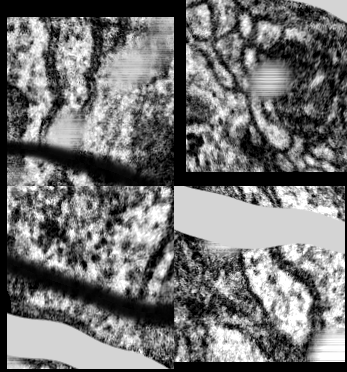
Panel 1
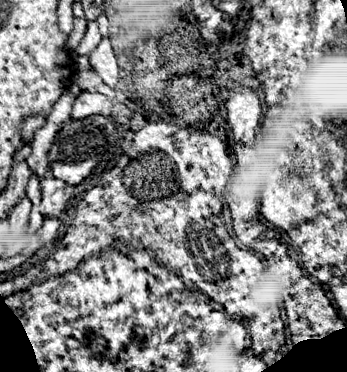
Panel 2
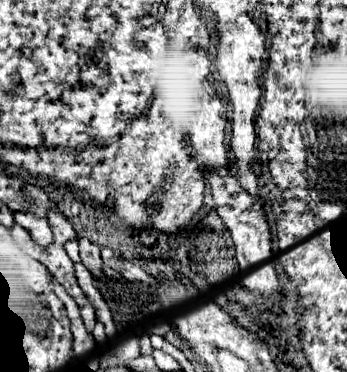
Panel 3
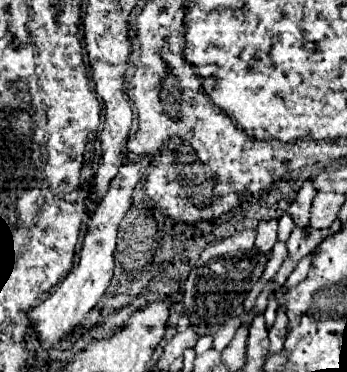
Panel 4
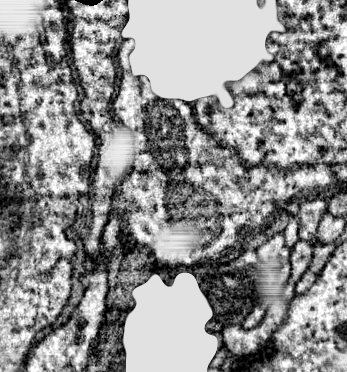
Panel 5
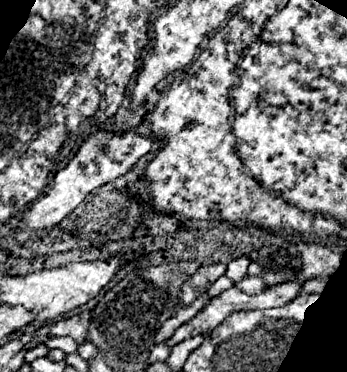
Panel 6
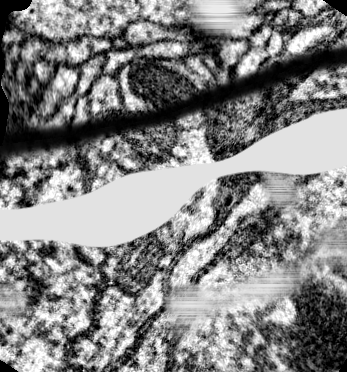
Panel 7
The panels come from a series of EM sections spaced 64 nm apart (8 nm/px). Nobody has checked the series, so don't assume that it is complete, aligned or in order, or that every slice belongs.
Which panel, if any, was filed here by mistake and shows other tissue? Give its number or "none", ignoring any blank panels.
none

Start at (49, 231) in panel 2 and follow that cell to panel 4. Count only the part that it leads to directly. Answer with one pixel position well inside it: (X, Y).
(286, 225)

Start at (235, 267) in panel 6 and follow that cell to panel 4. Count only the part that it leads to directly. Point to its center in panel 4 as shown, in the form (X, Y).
(301, 208)

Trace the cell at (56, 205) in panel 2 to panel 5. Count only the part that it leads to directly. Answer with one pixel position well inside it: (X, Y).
(275, 252)

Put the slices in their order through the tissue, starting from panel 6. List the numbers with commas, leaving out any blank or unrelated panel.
6, 3, 4, 1, 5, 7, 2

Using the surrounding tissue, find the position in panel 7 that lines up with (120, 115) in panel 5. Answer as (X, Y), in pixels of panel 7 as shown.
(161, 297)

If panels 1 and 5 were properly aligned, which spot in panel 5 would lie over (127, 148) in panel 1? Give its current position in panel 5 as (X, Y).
(44, 163)

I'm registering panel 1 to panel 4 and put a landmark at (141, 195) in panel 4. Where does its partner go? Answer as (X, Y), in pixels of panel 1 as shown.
(52, 172)

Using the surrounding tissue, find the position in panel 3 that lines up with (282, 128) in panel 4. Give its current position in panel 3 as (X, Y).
(71, 138)

